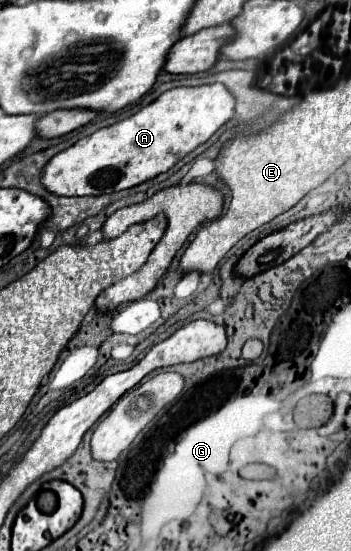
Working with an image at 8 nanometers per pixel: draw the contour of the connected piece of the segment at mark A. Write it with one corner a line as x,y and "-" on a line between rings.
223,84
173,88
137,114
101,128
55,154
41,172
41,184
57,196
99,196
137,186
167,172
181,158
207,142
235,112
235,98

